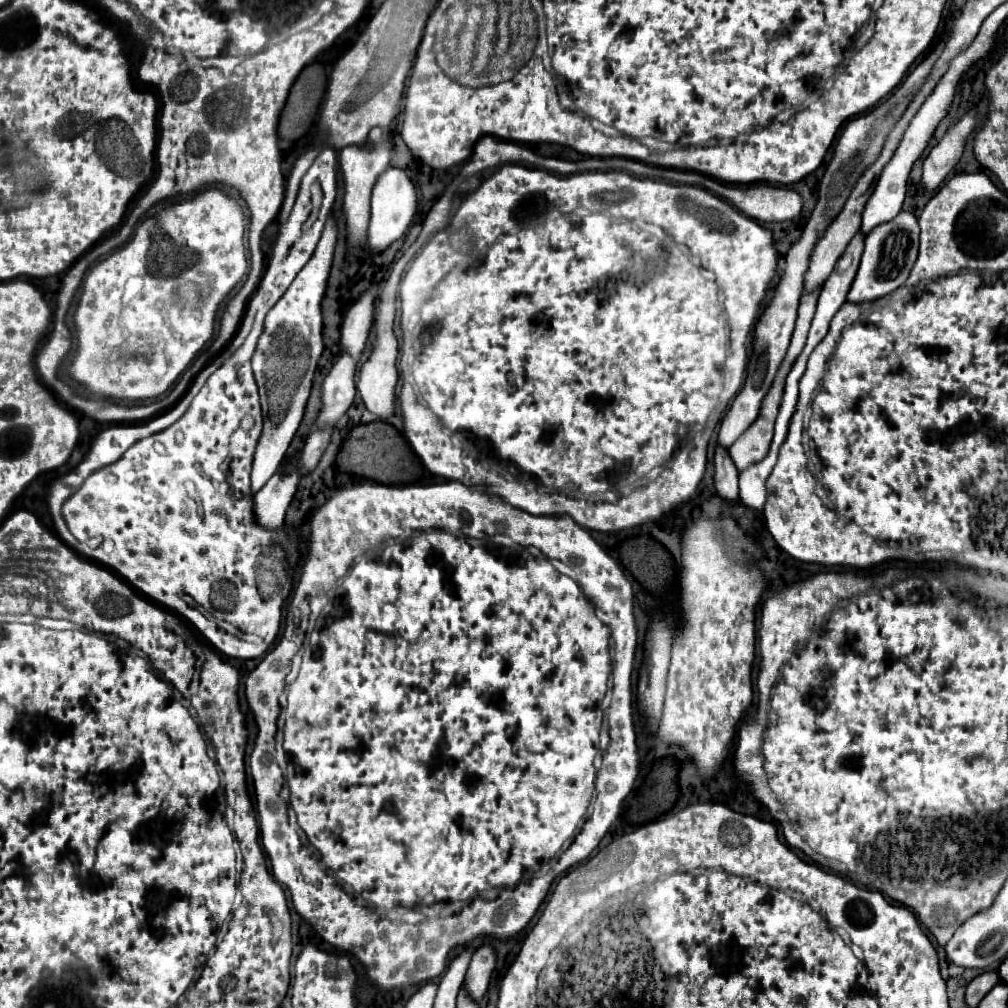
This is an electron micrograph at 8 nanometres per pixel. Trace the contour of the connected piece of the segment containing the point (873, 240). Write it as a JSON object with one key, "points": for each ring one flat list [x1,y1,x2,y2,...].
{"points":[[901,211,893,221,879,225,865,237,865,251,855,281,851,285,851,291,847,295,847,301,849,303,875,301,901,287,909,277,911,267,917,259,917,249,919,249,919,225,915,215]]}

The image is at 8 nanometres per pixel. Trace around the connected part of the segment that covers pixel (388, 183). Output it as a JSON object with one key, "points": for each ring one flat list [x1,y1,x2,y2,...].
{"points":[[389,167,375,183,373,197,371,197,371,221,369,221,369,251,381,253,385,251,393,241,397,241,409,227,417,207,417,195,415,187,409,181,409,177,395,167]]}

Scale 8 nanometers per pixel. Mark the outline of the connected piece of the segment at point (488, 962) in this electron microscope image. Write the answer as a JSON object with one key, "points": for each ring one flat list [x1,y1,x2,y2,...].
{"points":[[485,945,473,953,463,981,463,989,473,1001,479,1001,485,995,493,967,495,967,495,951,491,947]]}

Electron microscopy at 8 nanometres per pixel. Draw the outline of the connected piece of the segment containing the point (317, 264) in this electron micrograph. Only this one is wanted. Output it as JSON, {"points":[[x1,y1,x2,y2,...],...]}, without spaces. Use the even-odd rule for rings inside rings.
{"points":[[329,219,323,237,309,259,309,263,299,271,291,287,279,299,279,303,267,313,265,331,259,339,257,351,253,355,253,373,259,387,261,411,263,411,263,431,255,447,253,469,251,469,251,493,255,495,279,469,281,459,301,423,305,403,311,391,311,379,317,361,323,353,321,337,321,301,327,287,327,277,333,263,333,251,337,241,335,221]]}

